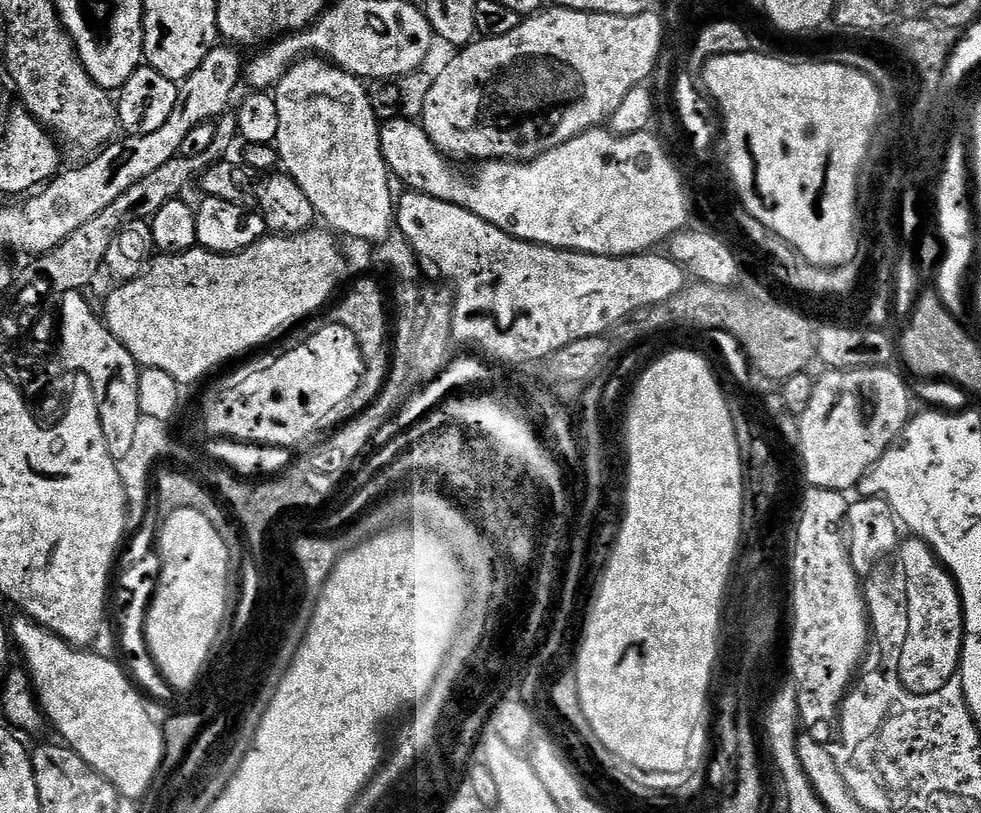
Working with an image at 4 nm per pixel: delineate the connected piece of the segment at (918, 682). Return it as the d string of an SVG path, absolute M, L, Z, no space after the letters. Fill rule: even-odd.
M901 539L899 573L909 604L910 630L901 660L901 682L917 698L927 698L943 689L960 671L964 649L964 607L956 587L956 579L934 554L925 540ZM949 588L949 592L948 592Z

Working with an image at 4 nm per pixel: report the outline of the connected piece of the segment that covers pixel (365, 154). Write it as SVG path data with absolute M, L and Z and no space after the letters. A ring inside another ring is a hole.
M301 58L297 60L284 73L282 79L274 85L274 95L278 106L278 134L274 147L280 155L280 164L283 171L292 176L294 182L298 182L298 186L302 186L302 191L306 193L306 198L310 198L317 217L321 221L325 220L329 224L325 224L329 229L335 230L341 237L353 236L371 242L381 242L393 235L394 232L394 194L389 187L388 163L384 161L382 146L380 145L381 121L378 119L375 106L372 104L369 89L367 87L364 89L364 87L366 87L366 84L361 77L351 76L344 69L336 67L335 64L323 58Z

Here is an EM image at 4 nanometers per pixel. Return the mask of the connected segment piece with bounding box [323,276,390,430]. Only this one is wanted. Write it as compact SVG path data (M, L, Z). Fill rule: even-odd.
M364 276L361 280L356 280L348 288L348 293L335 301L336 309L333 310L331 319L335 323L346 326L354 338L358 338L362 358L364 359L364 376L360 380L358 390L342 402L335 410L330 410L326 414L323 422L325 429L339 429L348 423L352 417L359 412L365 412L371 404L378 398L378 394L384 389L384 381L388 378L388 369L390 367L390 332L388 336L388 304L384 301L384 288L372 276ZM388 340L388 344L387 344ZM389 348L389 352L388 352Z

